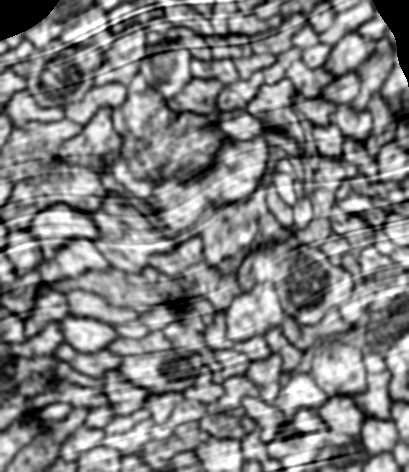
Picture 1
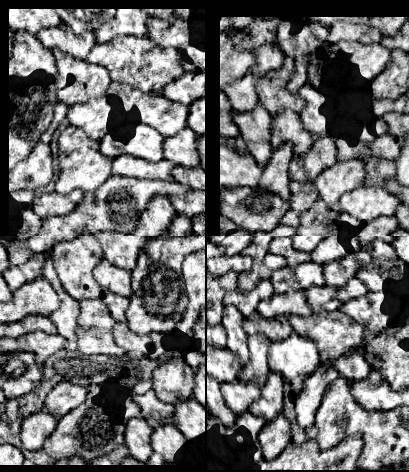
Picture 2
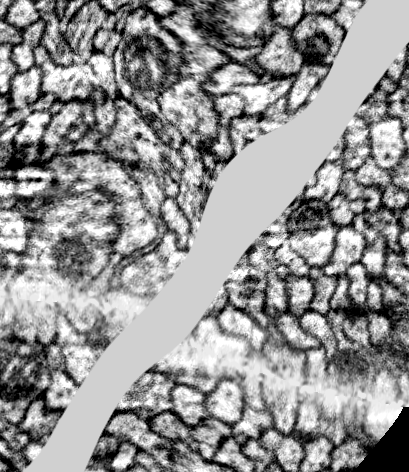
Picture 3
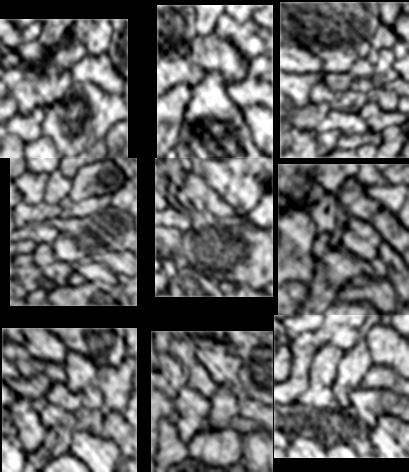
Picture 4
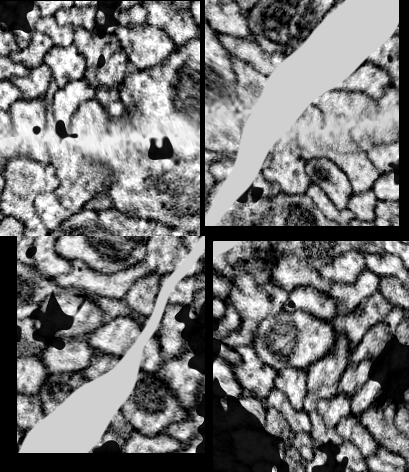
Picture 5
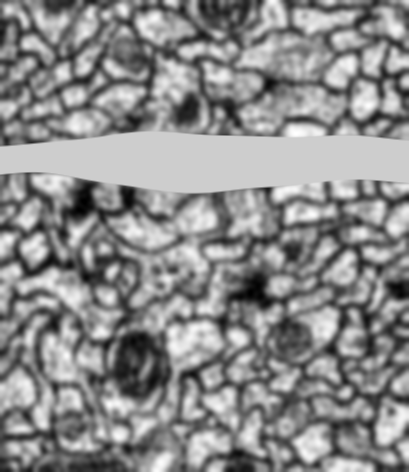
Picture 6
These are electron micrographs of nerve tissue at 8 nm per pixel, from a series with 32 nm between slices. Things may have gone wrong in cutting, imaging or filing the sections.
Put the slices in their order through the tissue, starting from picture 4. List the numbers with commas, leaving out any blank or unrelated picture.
4, 5, 2, 3, 6, 1

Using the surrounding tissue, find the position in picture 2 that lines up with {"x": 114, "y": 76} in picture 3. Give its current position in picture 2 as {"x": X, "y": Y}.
{"x": 139, "y": 254}

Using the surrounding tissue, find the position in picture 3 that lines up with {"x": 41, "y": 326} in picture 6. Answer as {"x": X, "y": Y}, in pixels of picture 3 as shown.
{"x": 68, "y": 37}

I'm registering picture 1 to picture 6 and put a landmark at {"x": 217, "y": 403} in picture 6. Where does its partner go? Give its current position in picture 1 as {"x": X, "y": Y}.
{"x": 269, "y": 372}

